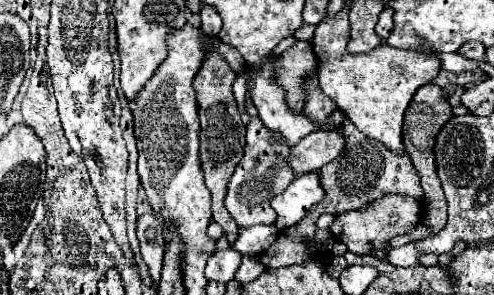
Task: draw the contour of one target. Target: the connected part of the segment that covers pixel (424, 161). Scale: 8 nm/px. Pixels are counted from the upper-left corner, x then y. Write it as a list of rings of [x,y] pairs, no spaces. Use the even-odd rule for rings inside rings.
[[[426,83],[414,93],[414,97],[412,97],[412,101],[406,109],[406,115],[404,115],[404,145],[406,145],[406,149],[410,153],[410,159],[412,159],[416,171],[420,175],[422,189],[424,189],[424,195],[426,195],[426,205],[422,205],[424,215],[420,217],[420,221],[432,225],[434,231],[440,231],[448,221],[448,213],[446,213],[448,203],[446,203],[442,185],[440,185],[436,169],[434,169],[434,153],[432,153],[434,137],[438,135],[438,129],[442,129],[442,125],[452,117],[452,107],[442,97],[444,97],[442,87],[438,87],[434,83]]]

